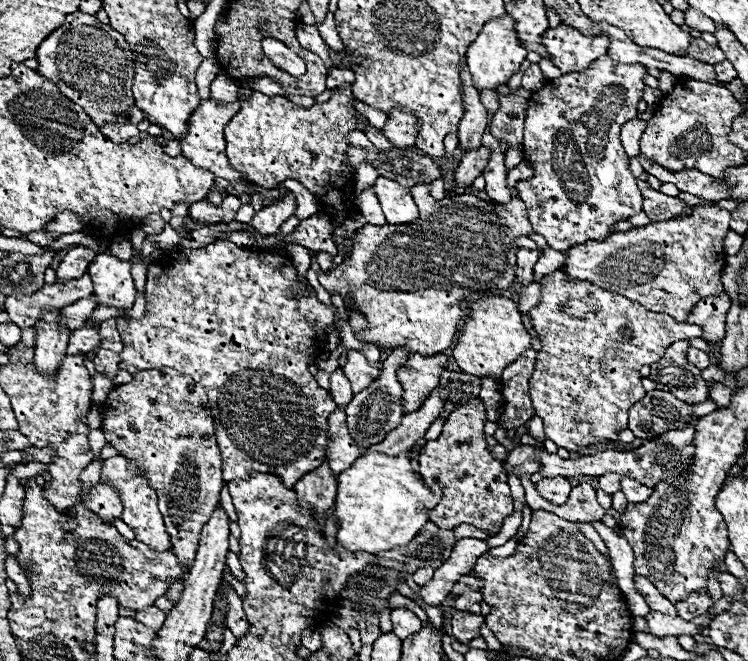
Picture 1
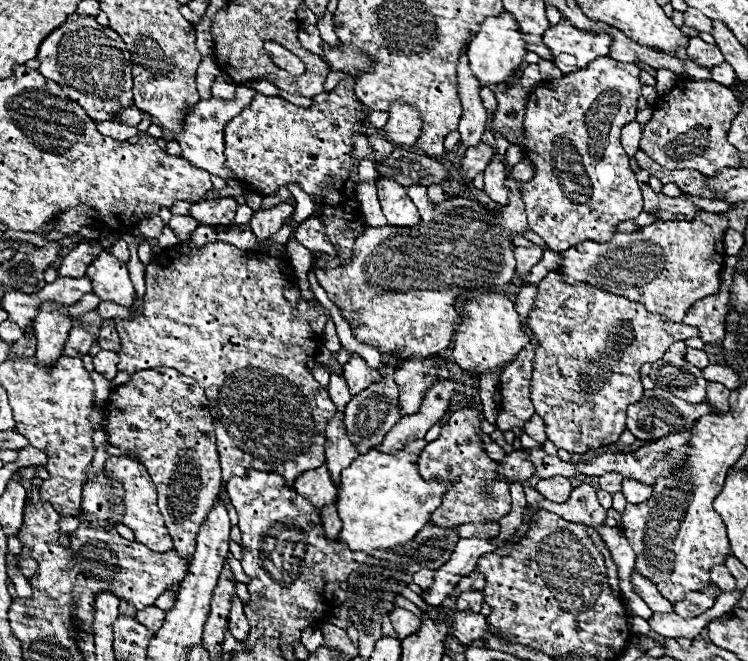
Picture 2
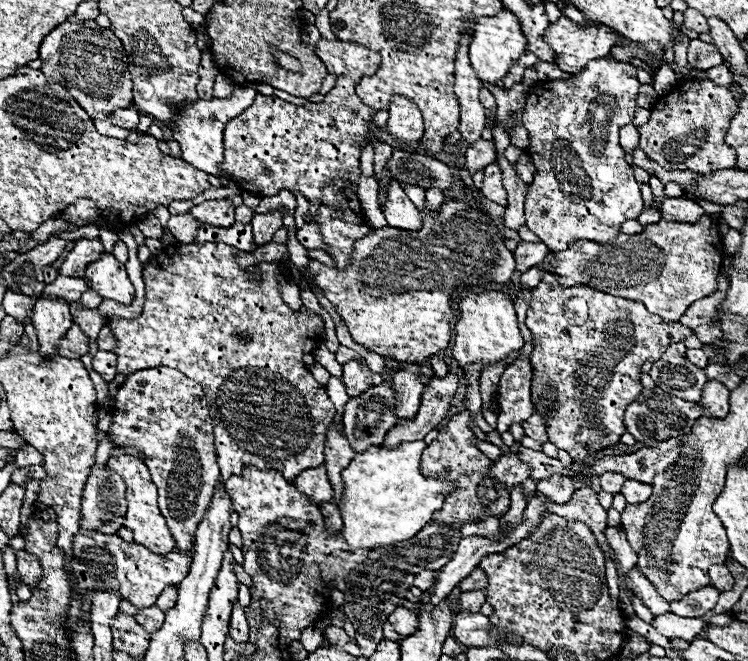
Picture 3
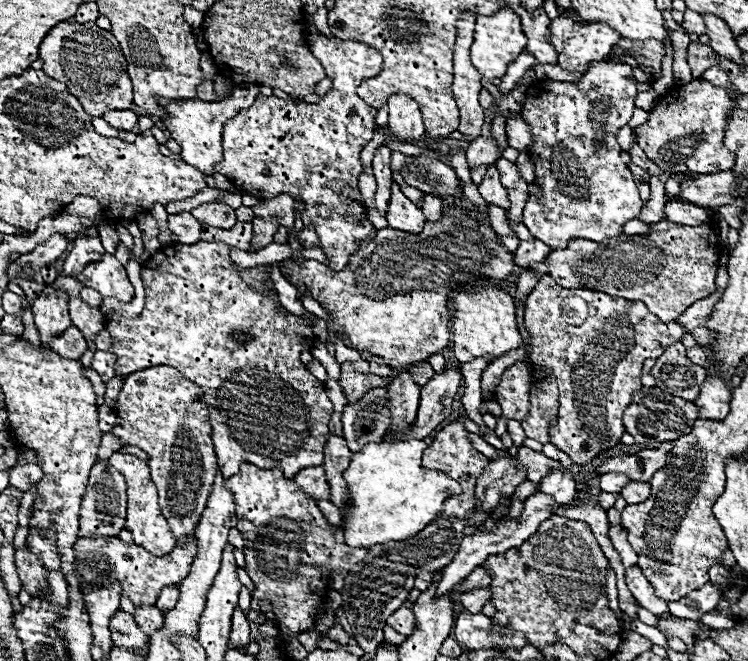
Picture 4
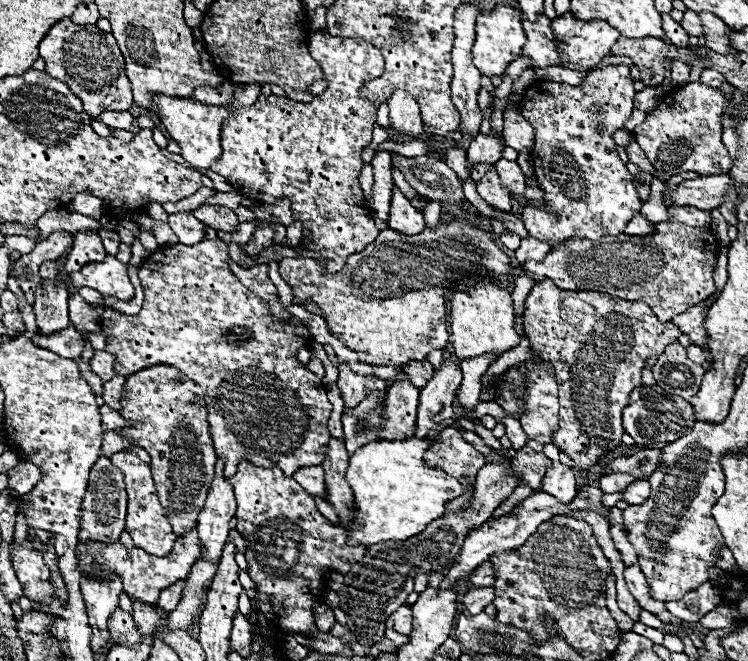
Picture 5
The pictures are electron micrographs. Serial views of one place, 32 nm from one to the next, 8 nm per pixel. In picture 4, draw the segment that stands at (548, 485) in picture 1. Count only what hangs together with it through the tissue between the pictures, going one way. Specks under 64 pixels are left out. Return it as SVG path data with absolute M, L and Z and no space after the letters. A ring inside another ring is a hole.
M560 468L544 476L538 490L550 494L558 504L570 504L576 496L576 482L568 468Z

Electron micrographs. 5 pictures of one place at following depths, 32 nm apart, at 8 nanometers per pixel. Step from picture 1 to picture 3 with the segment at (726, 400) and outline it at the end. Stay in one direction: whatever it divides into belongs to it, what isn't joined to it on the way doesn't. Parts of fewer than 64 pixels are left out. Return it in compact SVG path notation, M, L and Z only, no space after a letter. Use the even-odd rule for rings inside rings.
M708 380L702 390L702 400L698 402L704 408L702 416L724 418L728 412L728 398L730 398L730 390L722 382Z

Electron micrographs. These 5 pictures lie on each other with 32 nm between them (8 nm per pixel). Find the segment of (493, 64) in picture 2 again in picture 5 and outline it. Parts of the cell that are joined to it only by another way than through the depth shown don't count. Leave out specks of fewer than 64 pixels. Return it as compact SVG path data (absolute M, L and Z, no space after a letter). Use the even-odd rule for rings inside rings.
M498 4L490 12L482 12L476 18L476 42L472 46L472 56L476 68L484 76L502 76L508 64L520 58L524 44L526 44L526 36L522 30L522 16L514 6Z

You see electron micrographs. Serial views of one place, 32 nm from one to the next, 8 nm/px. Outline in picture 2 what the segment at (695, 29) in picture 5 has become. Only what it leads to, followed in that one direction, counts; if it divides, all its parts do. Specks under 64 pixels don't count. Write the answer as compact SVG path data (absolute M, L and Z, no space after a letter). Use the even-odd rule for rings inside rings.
M688 8L684 12L684 24L698 32L710 32L710 18L702 16L702 12L698 12L696 8Z

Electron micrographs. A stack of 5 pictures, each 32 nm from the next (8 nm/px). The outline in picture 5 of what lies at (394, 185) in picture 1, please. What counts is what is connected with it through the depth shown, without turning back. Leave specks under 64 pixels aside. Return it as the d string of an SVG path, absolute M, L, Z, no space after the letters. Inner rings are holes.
M398 188L392 190L388 226L406 236L414 236L424 230L424 216L412 208L412 204L402 196Z

